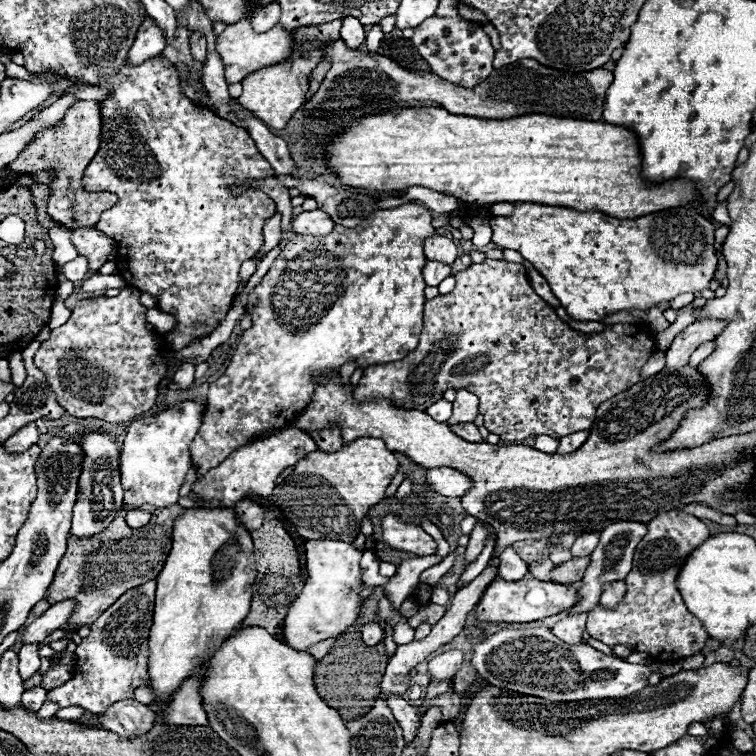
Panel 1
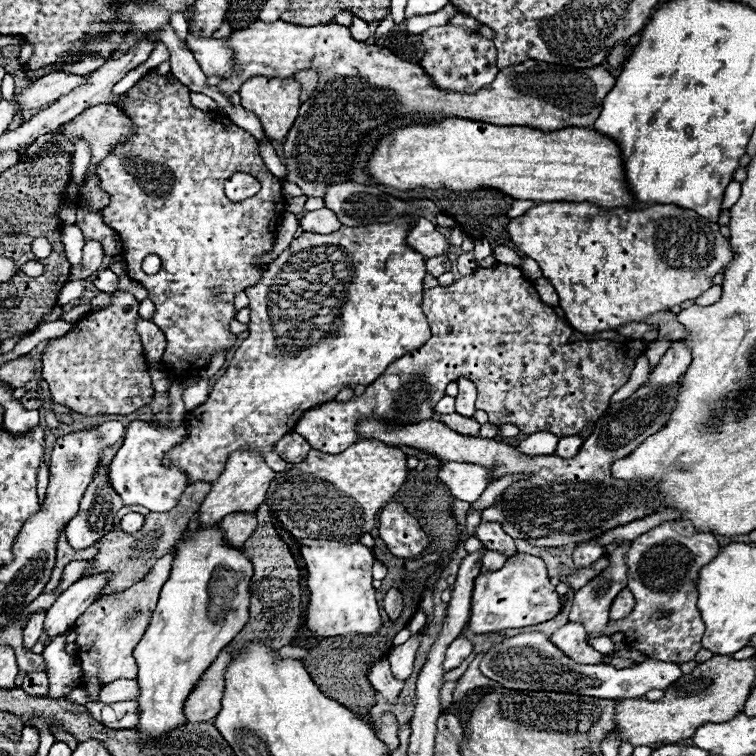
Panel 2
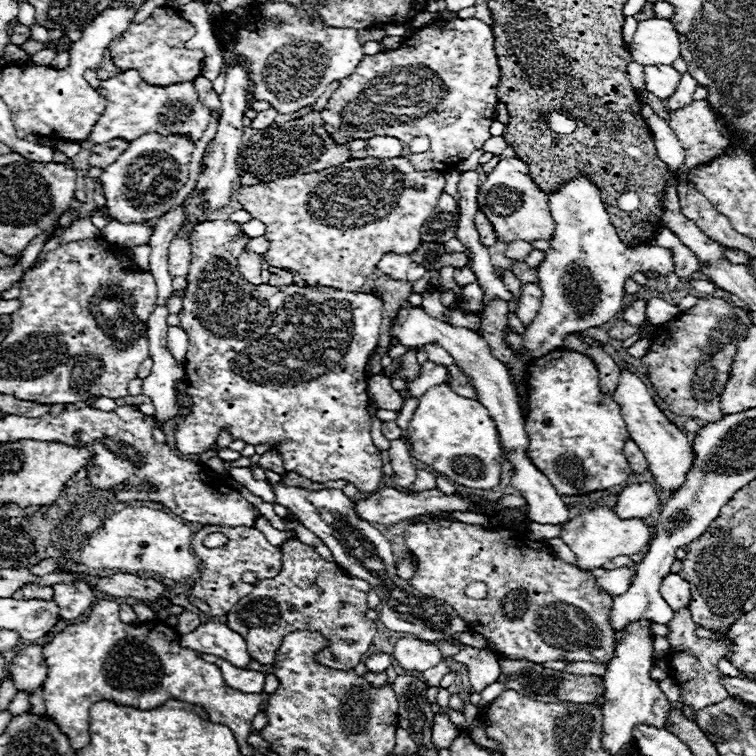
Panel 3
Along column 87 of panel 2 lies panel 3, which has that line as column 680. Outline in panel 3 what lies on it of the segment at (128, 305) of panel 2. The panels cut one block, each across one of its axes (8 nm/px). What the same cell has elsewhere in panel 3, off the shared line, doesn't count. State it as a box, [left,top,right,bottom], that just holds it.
[642,298,750,422]

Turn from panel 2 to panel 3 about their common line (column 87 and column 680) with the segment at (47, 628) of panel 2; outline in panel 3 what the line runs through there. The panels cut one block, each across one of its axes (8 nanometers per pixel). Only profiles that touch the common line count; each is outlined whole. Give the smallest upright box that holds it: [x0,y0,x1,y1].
[660,574,692,610]

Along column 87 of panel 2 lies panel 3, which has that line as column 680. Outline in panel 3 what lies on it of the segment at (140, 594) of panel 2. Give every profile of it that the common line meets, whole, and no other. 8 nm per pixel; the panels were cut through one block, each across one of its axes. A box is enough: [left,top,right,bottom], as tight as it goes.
[666,610,730,710]

